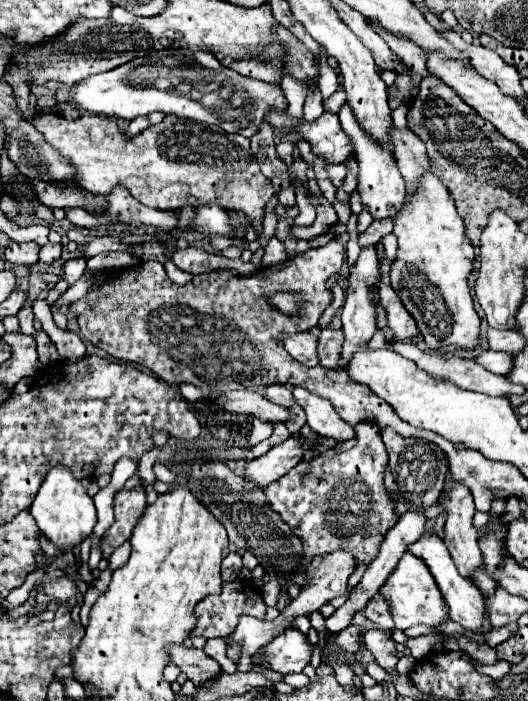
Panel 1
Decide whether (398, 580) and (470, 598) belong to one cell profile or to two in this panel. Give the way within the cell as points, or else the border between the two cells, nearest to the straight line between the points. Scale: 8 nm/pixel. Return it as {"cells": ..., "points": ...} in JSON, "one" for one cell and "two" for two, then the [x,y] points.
{"cells":"two","points":[[428,568],[433,576],[433,581],[437,584],[437,589],[441,592],[441,599],[444,599],[448,613]]}

